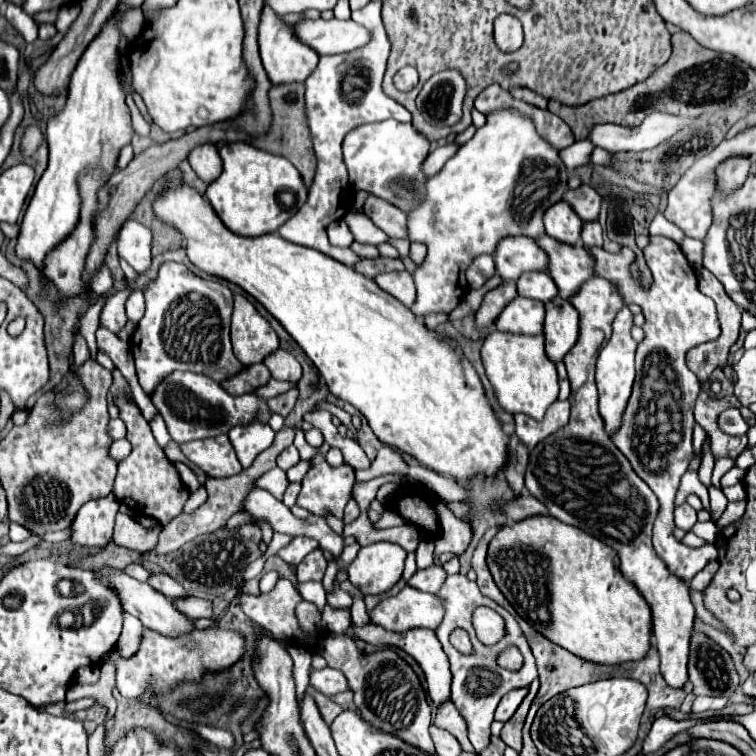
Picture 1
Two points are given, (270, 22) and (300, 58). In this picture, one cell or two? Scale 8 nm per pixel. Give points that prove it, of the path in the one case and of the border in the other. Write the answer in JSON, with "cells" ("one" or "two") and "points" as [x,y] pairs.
{"cells":"one","points":[[273,46]]}

